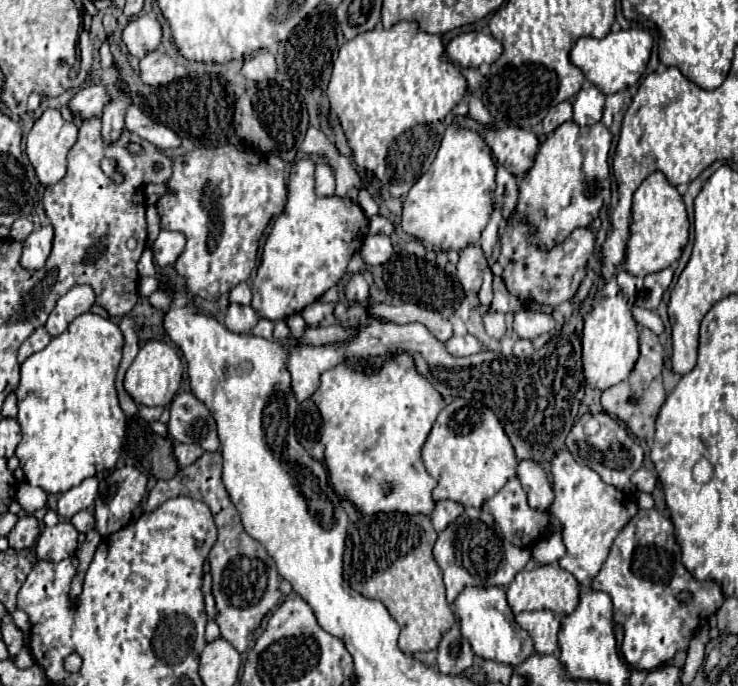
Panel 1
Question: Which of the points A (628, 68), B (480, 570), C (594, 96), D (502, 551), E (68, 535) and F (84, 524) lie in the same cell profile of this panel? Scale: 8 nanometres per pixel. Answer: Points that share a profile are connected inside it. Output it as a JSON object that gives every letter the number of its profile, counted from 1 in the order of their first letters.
{"A":1,"B":2,"C":3,"D":2,"E":4,"F":5}

